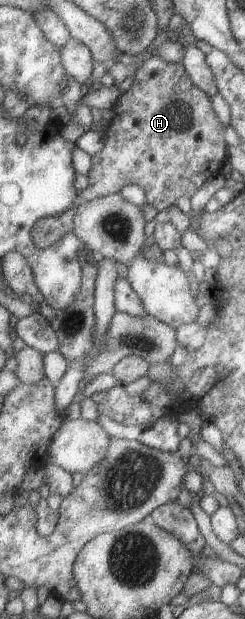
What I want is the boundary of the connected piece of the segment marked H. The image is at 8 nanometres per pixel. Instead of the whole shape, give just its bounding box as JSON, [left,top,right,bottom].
[30,53,227,248]

